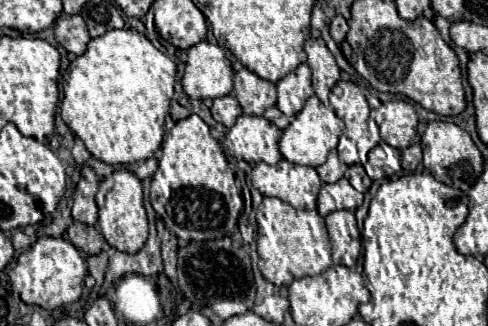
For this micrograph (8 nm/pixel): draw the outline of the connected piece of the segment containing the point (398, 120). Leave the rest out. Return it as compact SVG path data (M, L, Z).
M400 99L382 103L374 111L374 119L380 129L380 137L388 145L396 149L406 149L412 145L410 141L416 137L418 115L410 103Z

